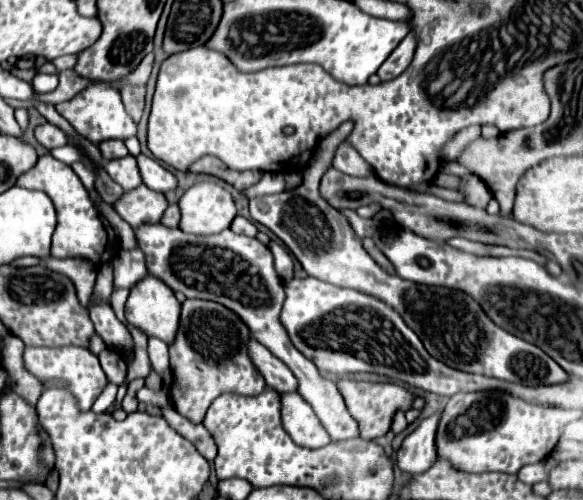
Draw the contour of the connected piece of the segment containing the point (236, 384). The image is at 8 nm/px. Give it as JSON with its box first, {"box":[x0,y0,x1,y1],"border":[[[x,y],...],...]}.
{"box":[170,300,266,424],"border":[[[186,300],[182,304],[180,330],[170,346],[170,368],[174,382],[170,386],[172,406],[190,422],[200,424],[214,398],[232,392],[240,396],[258,396],[266,390],[260,372],[250,364],[246,324],[228,308],[208,300]]]}

